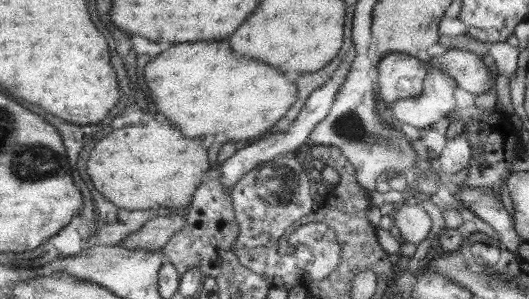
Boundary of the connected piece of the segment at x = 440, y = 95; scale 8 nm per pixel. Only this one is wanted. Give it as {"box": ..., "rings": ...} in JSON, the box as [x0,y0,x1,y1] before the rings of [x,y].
{"box":[387,67,455,129],"rings":[[[430,67],[430,71],[423,82],[423,90],[417,96],[407,100],[390,103],[387,107],[395,121],[411,125],[417,129],[436,123],[441,116],[451,113],[453,104],[453,88],[455,79],[445,74],[440,68]]]}

